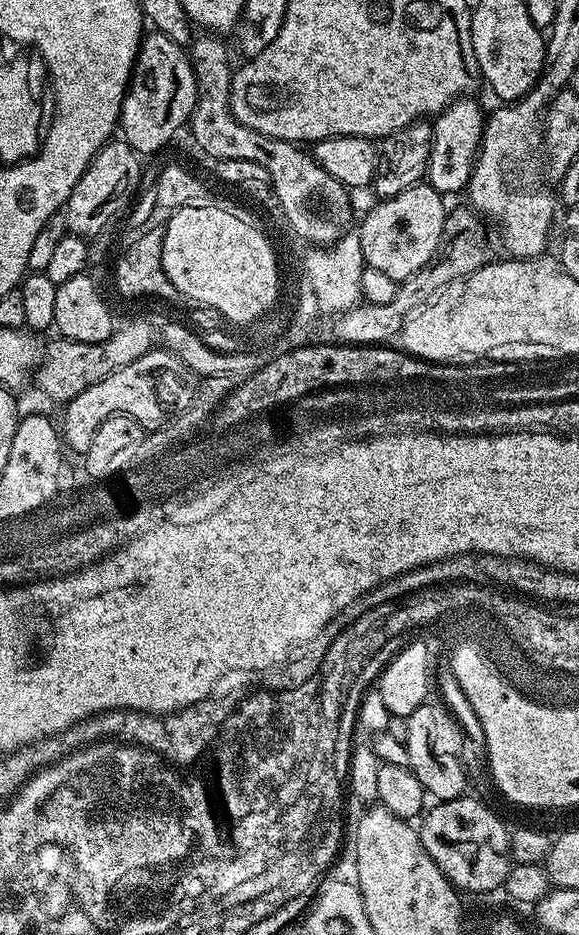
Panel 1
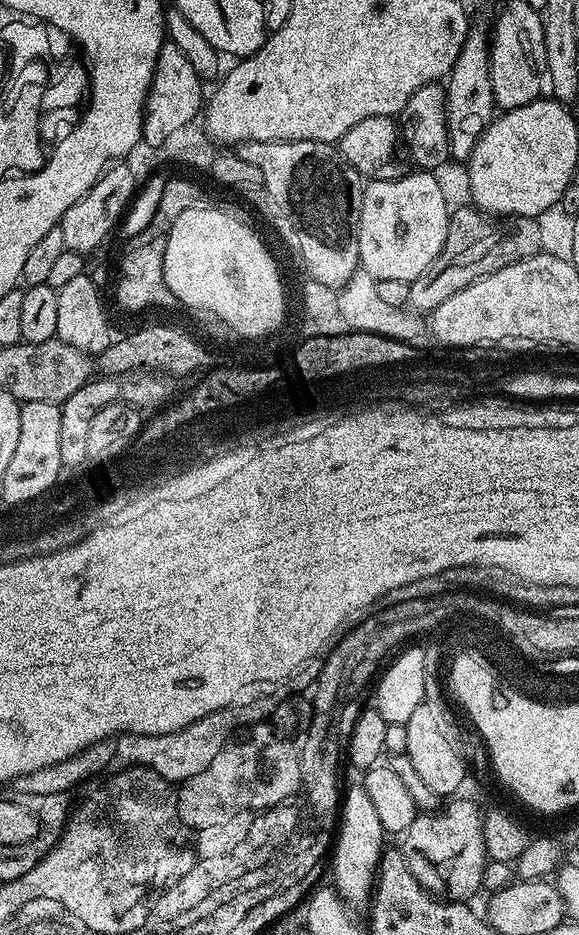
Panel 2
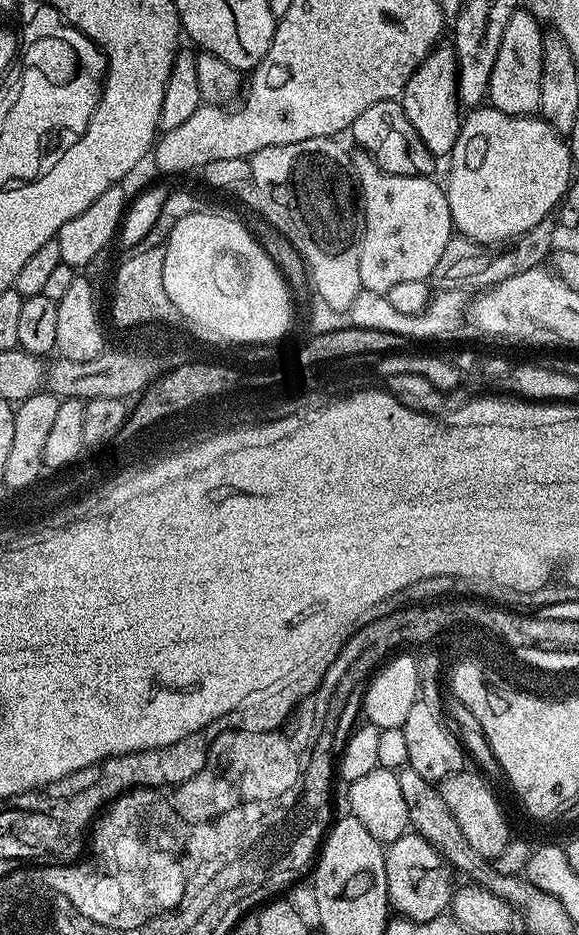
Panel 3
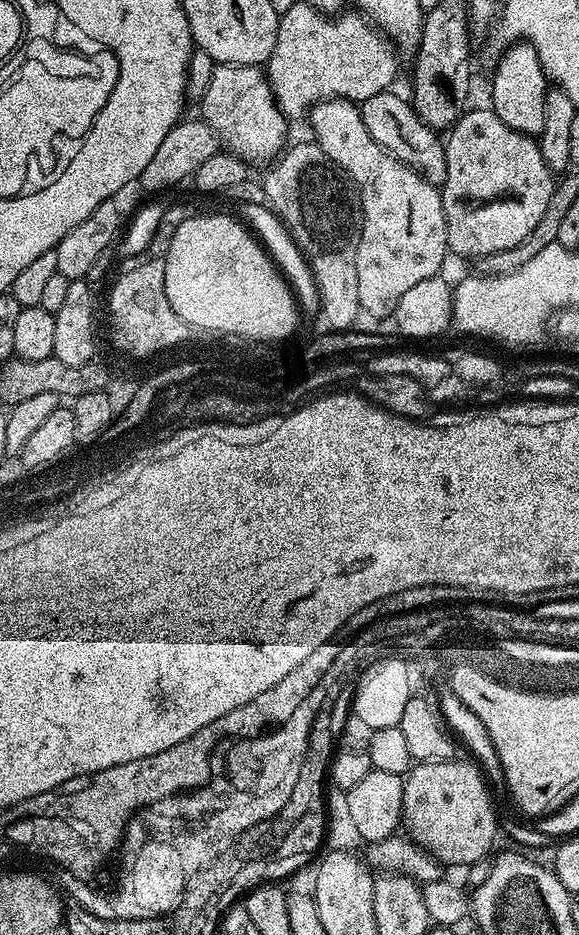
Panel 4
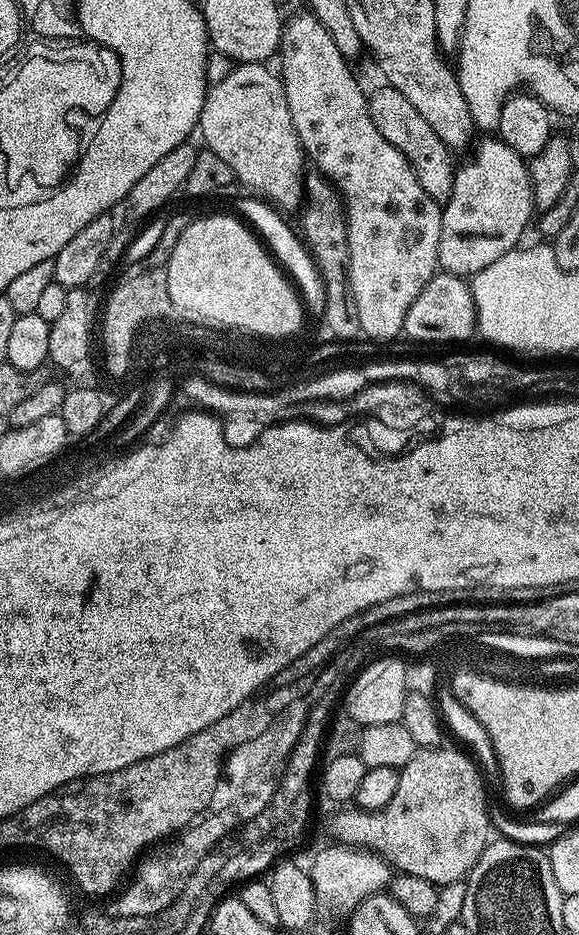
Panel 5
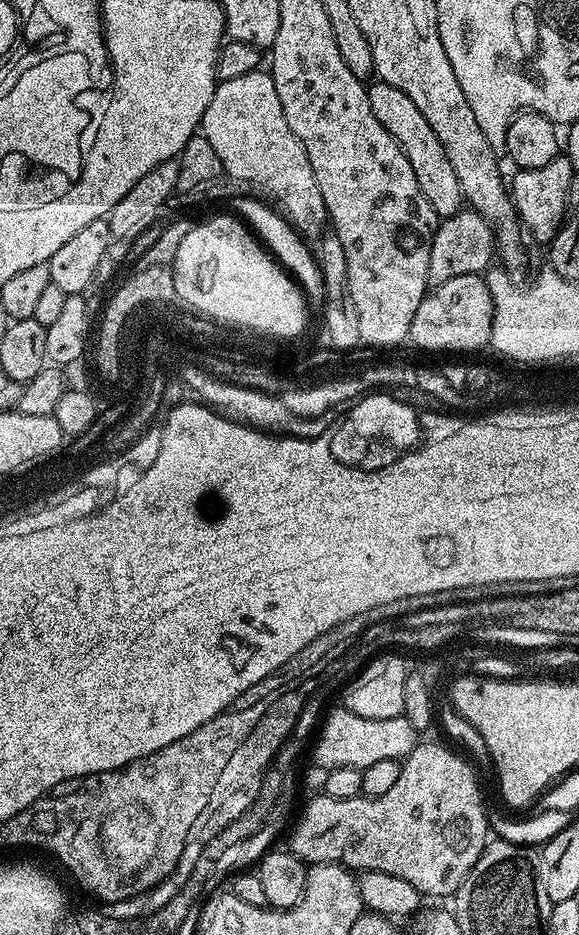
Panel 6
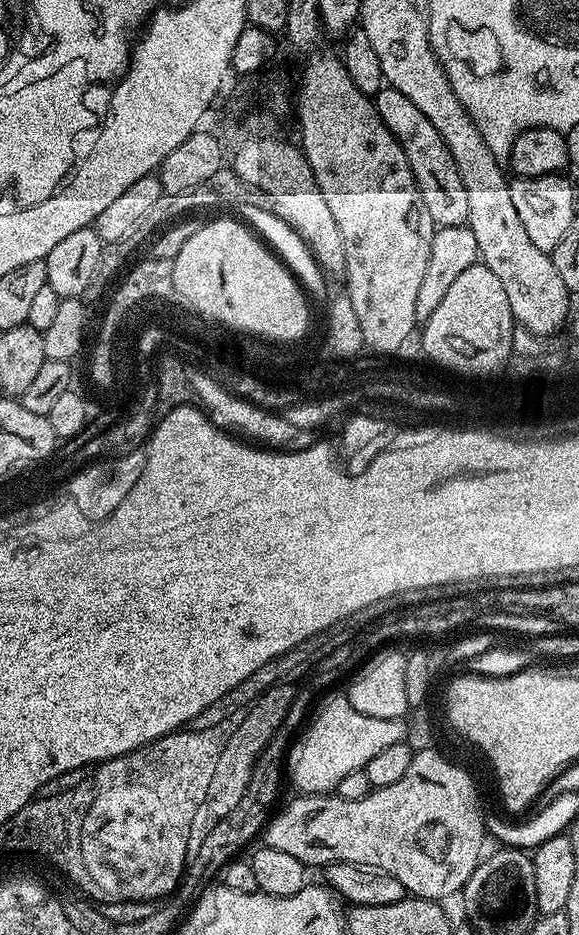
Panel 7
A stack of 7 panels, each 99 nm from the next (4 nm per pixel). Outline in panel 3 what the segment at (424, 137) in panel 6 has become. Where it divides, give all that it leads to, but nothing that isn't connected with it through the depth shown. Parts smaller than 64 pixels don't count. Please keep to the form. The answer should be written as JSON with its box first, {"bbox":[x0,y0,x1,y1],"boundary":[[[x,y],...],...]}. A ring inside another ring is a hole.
{"bbox":[350,99,437,177],"boundary":[[[399,99],[374,102],[374,106],[366,106],[366,110],[354,118],[350,136],[356,139],[355,147],[367,152],[383,172],[399,176],[431,177],[436,168],[437,161],[430,150],[426,150],[422,138],[418,138],[418,130],[410,126],[406,110]]]}

